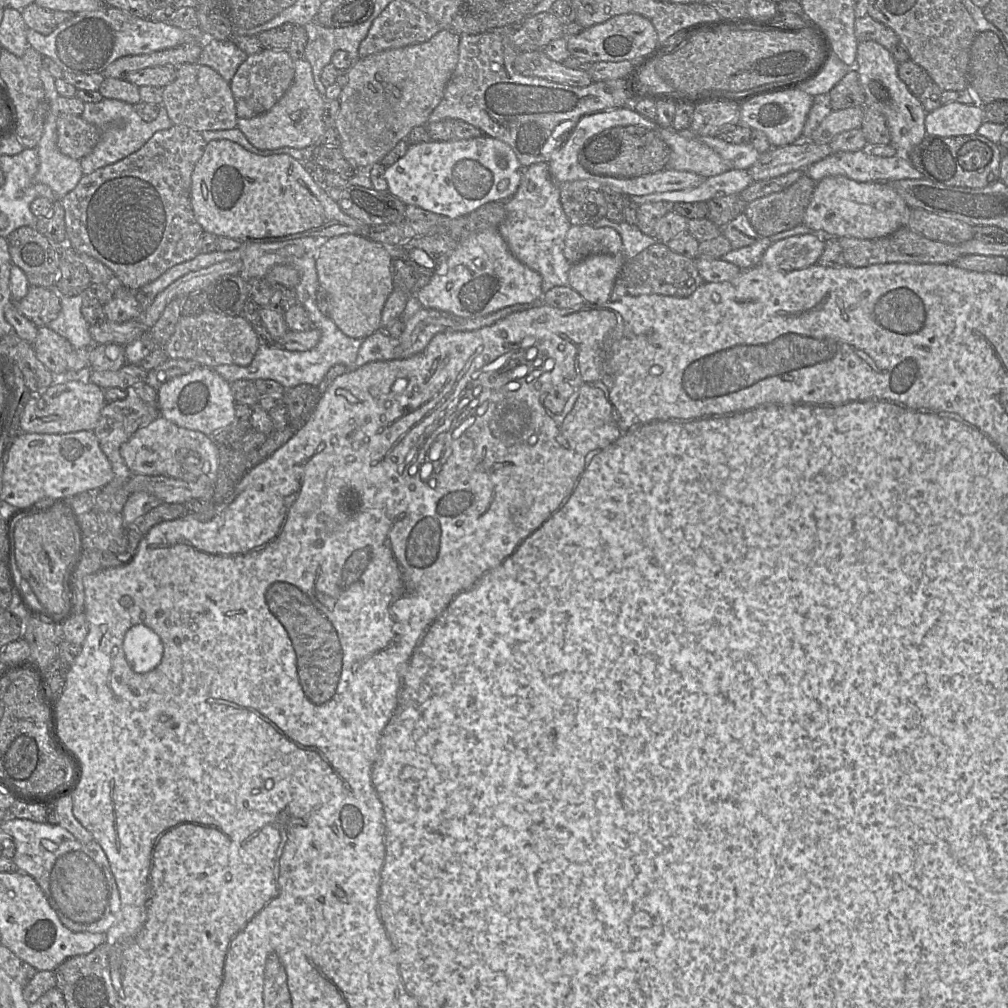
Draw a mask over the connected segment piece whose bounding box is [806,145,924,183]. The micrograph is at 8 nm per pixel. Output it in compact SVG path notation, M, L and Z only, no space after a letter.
M868 145L859 151L837 152L810 165L806 174L816 183L828 176L845 176L857 182L893 182L902 179L922 179L919 172L905 155L881 157L868 151Z

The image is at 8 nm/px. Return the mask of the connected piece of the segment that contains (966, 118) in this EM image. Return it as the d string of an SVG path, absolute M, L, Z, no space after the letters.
M951 102L941 105L925 116L926 133L932 136L975 134L983 122L983 107L979 103Z

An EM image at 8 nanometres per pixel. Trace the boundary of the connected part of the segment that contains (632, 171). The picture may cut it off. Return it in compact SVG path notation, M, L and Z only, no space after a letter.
M628 125L606 129L589 139L579 154L579 163L594 175L635 178L665 169L669 158L670 148L657 131Z

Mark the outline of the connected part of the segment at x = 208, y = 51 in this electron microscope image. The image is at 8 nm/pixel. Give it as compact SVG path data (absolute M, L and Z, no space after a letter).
M205 39L197 63L213 68L230 83L238 67L247 57L248 54L241 50L232 39Z

